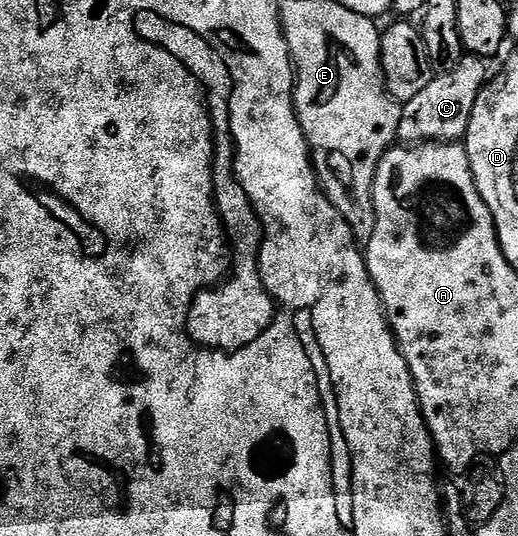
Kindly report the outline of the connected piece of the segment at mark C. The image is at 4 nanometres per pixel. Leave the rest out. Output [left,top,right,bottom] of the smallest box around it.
[398,54,489,146]

